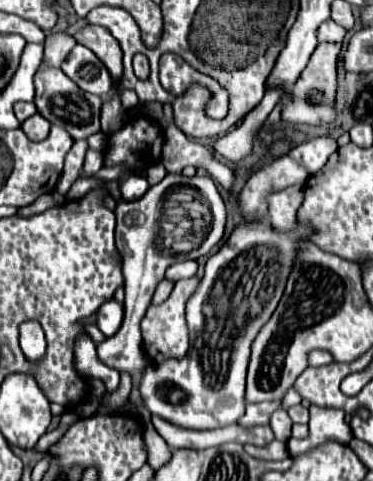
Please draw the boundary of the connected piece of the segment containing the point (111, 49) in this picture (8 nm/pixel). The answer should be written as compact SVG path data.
M86 24L76 32L76 42L90 48L110 70L114 80L120 80L122 76L122 50L118 40L102 26Z

